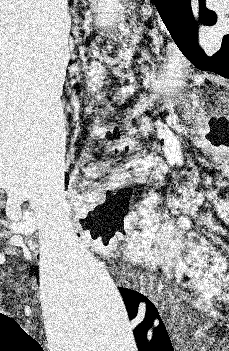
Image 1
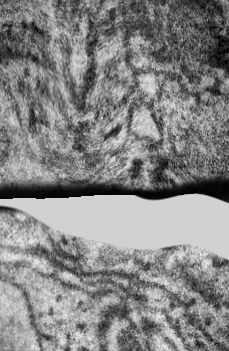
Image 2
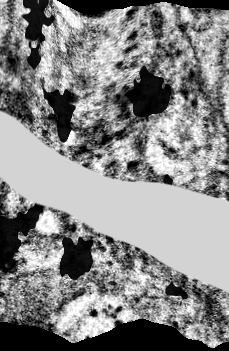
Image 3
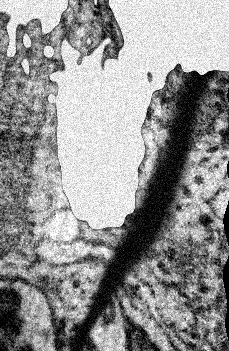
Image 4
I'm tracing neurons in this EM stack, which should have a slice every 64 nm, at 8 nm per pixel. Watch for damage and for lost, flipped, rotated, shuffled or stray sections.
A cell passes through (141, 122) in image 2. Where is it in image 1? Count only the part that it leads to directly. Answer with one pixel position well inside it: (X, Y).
(171, 148)

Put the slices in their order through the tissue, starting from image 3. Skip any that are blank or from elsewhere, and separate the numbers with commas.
3, 2, 4, 1

